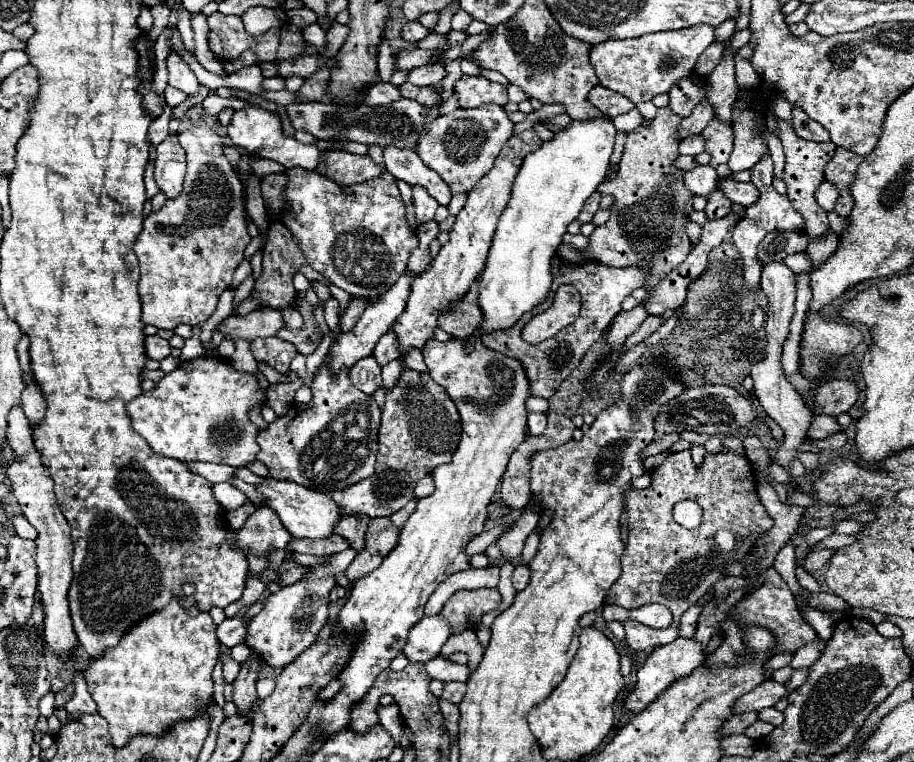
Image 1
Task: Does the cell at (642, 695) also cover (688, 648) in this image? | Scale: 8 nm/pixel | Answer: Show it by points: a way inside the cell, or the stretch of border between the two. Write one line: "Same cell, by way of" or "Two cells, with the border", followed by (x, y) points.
Same cell, by way of (659, 685), (664, 672), (680, 665)

